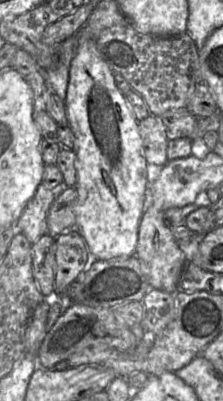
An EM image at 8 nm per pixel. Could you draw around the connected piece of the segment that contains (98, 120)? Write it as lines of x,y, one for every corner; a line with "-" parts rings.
83,35
71,61
69,83
65,104
69,126
75,135
75,167
78,191
76,205
76,229
85,239
91,259
109,260
117,257
132,256
135,253
139,224
145,211
145,191
157,177
158,169
152,169
144,155
139,122
128,105
125,95
115,84
114,72
103,59
95,42

